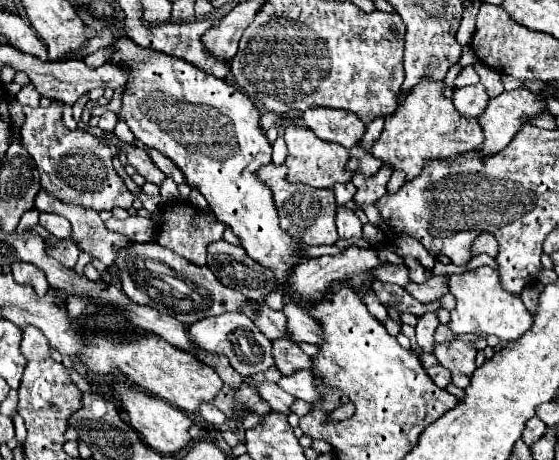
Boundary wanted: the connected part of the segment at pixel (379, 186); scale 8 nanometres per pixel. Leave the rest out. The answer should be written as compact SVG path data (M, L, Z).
M385 166L381 168L381 174L373 176L373 178L361 178L361 174L357 172L351 182L357 186L357 194L353 198L353 202L357 206L365 206L365 204L375 204L381 196L385 196L385 186L387 180L391 176L391 170L385 170Z

